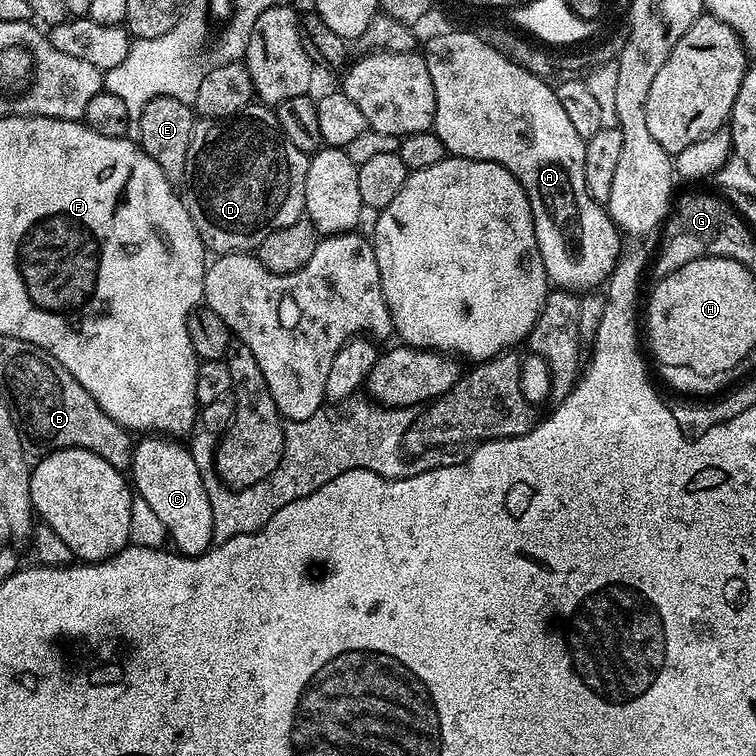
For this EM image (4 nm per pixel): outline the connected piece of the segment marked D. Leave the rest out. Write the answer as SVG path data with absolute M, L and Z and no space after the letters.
M252 102L240 112L219 120L197 119L190 150L186 150L184 175L188 189L183 189L182 199L205 249L212 254L251 253L266 234L298 222L305 215L308 162L306 153L282 134L275 111L263 103Z

